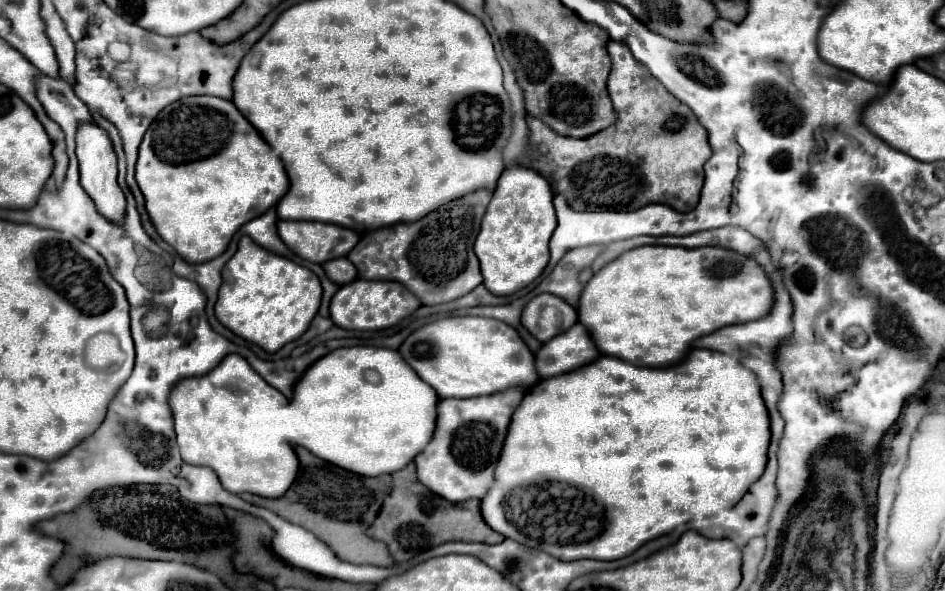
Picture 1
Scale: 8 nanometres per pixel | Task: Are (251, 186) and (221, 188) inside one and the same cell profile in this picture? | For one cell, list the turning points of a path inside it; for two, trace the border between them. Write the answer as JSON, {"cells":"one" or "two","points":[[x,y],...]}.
{"cells":"one","points":[[236,192]]}

